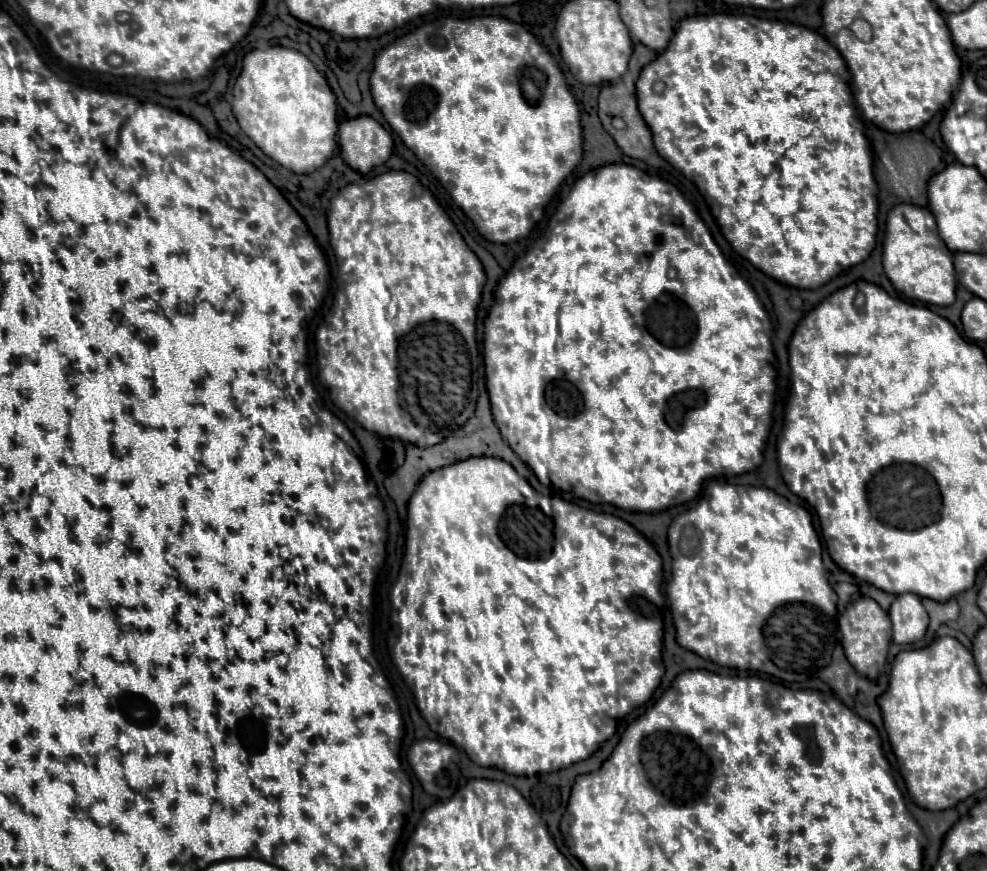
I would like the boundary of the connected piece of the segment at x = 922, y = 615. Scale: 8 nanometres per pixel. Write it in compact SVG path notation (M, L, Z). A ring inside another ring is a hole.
M916 594L896 596L888 614L894 626L892 638L898 644L910 644L920 640L928 628L928 614Z

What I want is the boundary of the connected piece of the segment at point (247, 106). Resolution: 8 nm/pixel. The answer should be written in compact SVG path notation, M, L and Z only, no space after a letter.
M270 46L266 50L248 52L244 56L242 72L234 84L232 110L244 134L250 136L270 158L274 158L292 172L314 172L334 154L338 130L336 96L330 90L326 78L314 68L314 64L296 50L284 46Z

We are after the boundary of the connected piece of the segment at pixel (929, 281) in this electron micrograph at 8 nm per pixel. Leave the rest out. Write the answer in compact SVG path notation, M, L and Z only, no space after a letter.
M898 204L888 212L884 240L884 272L906 298L916 298L928 304L950 306L956 296L956 278L952 252L938 234L936 220L928 208L914 204Z

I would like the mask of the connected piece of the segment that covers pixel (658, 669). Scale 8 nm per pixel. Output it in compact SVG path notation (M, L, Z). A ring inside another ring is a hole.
M472 456L428 472L420 480L416 492L408 502L405 556L391 594L392 607L396 611L391 614L392 620L395 621L389 640L392 658L406 684L412 686L417 705L428 726L438 736L464 748L476 764L494 766L516 776L556 772L588 758L600 742L615 734L620 719L640 704L648 702L646 696L650 698L660 685L660 678L664 674L660 658L660 604L664 602L660 596L660 578L662 560L658 552L632 524L612 514L598 514L576 506L572 502L566 502L561 496L542 495L504 460L492 456Z

